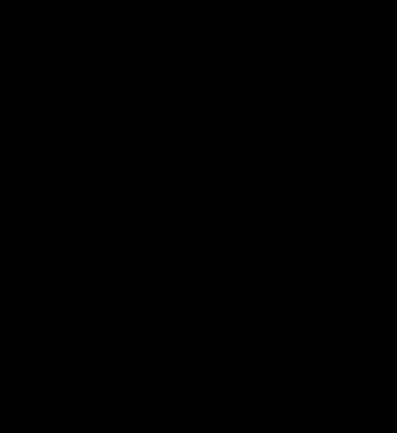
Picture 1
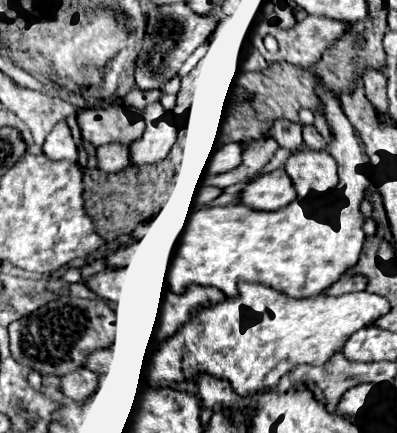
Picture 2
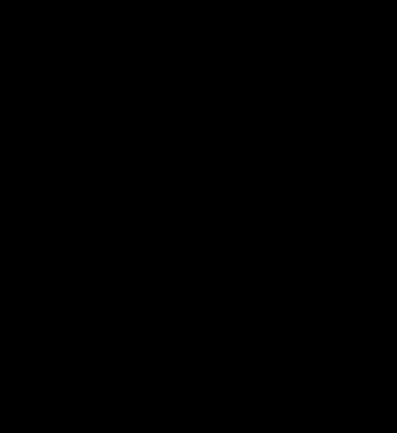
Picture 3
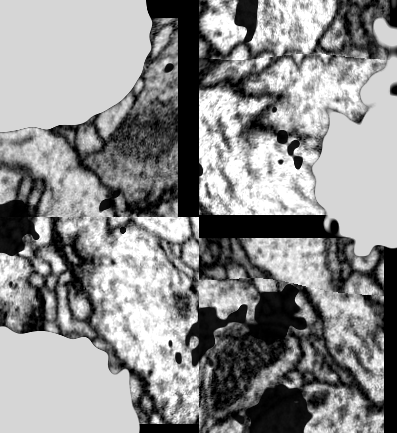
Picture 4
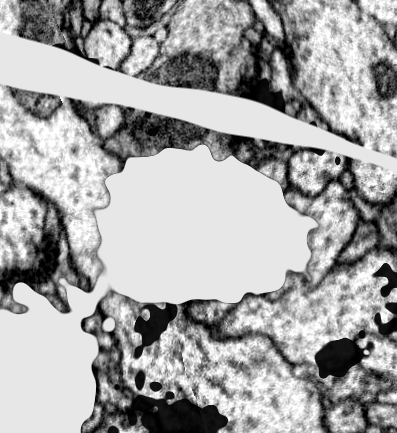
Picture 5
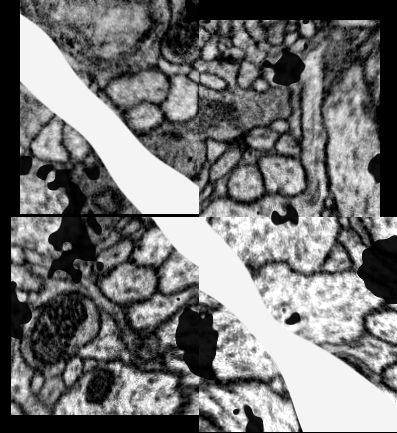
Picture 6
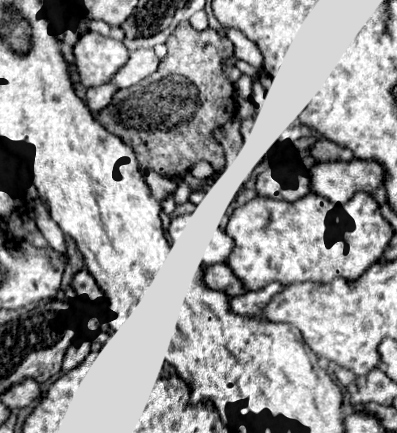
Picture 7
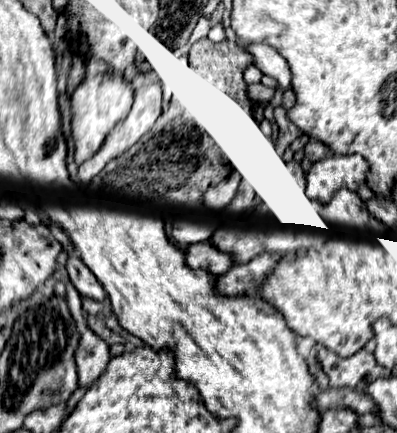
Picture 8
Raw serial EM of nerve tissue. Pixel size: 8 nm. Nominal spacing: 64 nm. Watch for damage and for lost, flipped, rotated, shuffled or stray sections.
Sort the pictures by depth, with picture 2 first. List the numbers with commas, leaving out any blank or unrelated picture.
2, 6, 4, 5, 7, 8

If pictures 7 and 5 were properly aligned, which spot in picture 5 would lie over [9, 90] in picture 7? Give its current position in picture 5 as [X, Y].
[33, 143]

